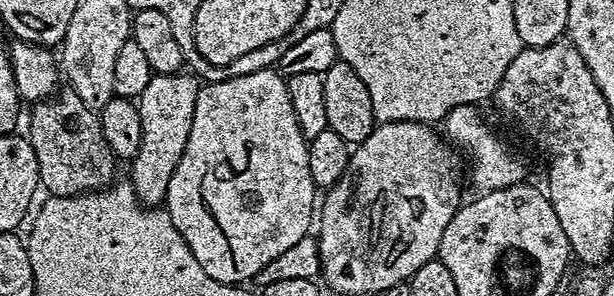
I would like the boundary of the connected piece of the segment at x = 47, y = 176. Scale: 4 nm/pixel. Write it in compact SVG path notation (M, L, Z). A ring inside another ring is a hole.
M66 87L33 106L28 136L36 151L38 180L52 197L75 197L81 193L101 191L115 180L116 158L104 139L100 119L73 89Z

